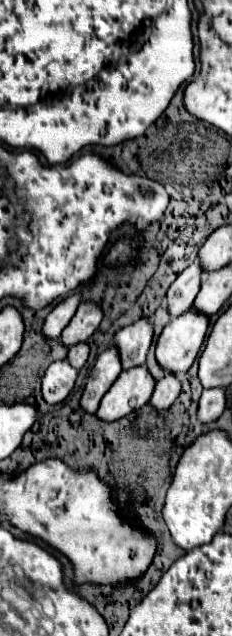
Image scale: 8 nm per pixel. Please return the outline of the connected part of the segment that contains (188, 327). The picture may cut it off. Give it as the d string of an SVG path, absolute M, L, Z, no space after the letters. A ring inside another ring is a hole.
M195 311L181 315L181 319L171 319L155 347L157 363L173 375L187 373L205 339L207 325L209 319L199 317Z

